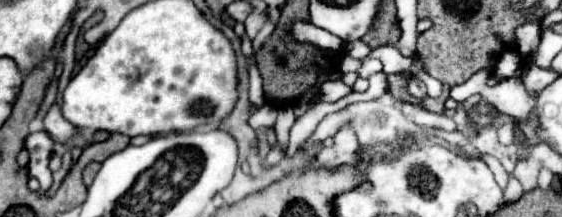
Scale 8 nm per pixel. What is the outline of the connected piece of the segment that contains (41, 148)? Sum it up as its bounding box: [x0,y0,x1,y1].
[23,132,53,192]

